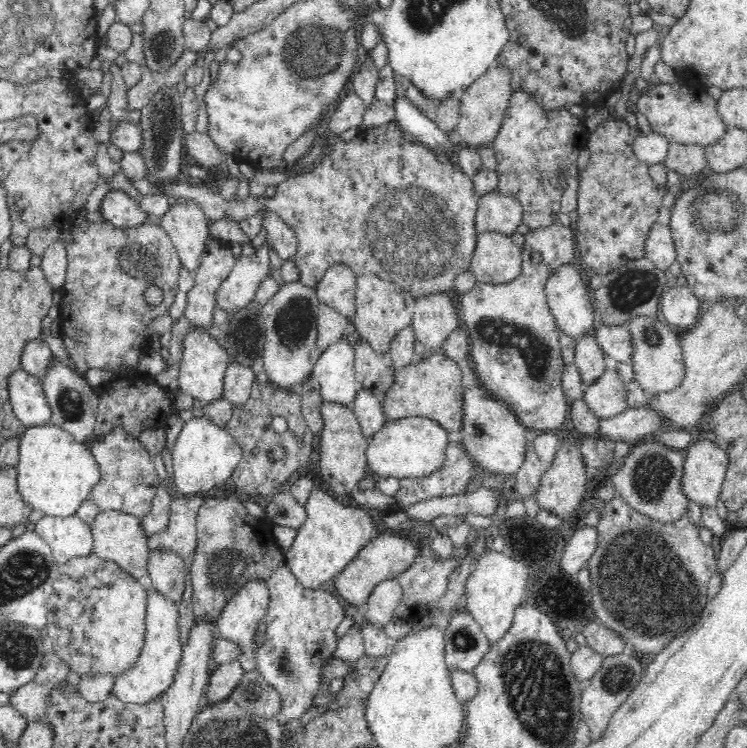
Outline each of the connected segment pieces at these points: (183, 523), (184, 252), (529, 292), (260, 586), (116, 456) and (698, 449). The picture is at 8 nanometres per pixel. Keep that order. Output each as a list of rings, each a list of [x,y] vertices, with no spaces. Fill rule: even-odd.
[[[206,494],[183,495],[170,501],[167,525],[147,537],[150,550],[174,550],[187,562],[193,560],[197,544],[197,514]]]
[[[194,199],[174,202],[167,209],[159,225],[170,235],[177,248],[181,266],[194,274],[202,262],[202,253],[209,237],[205,212]]]
[[[557,222],[540,230],[525,234],[525,243],[521,248],[521,271],[516,278],[500,284],[476,281],[474,286],[460,296],[458,314],[465,322],[470,341],[469,356],[474,361],[474,369],[484,381],[484,388],[492,396],[504,401],[514,415],[532,433],[555,432],[566,419],[568,406],[561,387],[561,370],[564,366],[557,324],[547,303],[544,283],[547,276],[562,263],[577,263],[576,242],[572,226],[563,226]],[[532,254],[540,254],[540,264],[532,264]]]
[[[254,577],[248,579],[241,587],[238,587],[231,597],[225,602],[220,614],[215,620],[217,636],[230,639],[242,645],[242,656],[238,658],[242,669],[248,671],[256,668],[256,653],[251,650],[251,640],[256,630],[257,622],[264,618],[269,601],[268,580]]]
[[[122,426],[112,428],[108,434],[92,436],[87,444],[90,453],[97,462],[100,480],[90,490],[89,498],[100,511],[115,510],[137,517],[144,516],[151,507],[151,498],[163,484],[160,481],[152,456],[144,444],[140,444],[138,437],[133,436]]]
[[[708,438],[694,439],[684,452],[682,493],[700,507],[715,508],[729,464],[727,453]]]

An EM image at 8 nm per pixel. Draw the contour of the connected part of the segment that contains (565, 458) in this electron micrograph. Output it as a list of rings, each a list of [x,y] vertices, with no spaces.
[[[564,444],[562,448],[558,448],[554,454],[552,462],[546,464],[542,471],[540,484],[536,488],[536,492],[531,498],[536,500],[539,508],[552,512],[556,518],[566,518],[570,514],[574,514],[579,503],[583,501],[583,497],[587,491],[587,466],[584,459],[580,455],[580,448],[576,448],[574,444]]]

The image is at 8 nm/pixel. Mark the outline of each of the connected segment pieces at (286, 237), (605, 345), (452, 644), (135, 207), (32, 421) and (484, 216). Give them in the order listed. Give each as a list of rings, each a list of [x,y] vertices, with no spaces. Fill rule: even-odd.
[[[270,210],[263,216],[262,228],[266,231],[266,238],[262,243],[272,248],[283,260],[294,259],[297,251],[297,240],[294,231],[282,222],[280,218]]]
[[[600,325],[594,329],[595,341],[602,354],[613,364],[623,362],[631,364],[631,336],[625,325]]]
[[[454,611],[444,629],[445,663],[450,669],[472,672],[491,645],[490,640],[468,612]]]
[[[120,190],[108,191],[98,212],[105,221],[121,229],[143,225],[148,216],[133,197]]]
[[[16,369],[7,376],[7,396],[14,415],[27,429],[51,422],[51,408],[47,403],[40,377]]]
[[[492,190],[478,196],[475,229],[478,233],[498,231],[512,236],[522,224],[522,206],[512,195]]]

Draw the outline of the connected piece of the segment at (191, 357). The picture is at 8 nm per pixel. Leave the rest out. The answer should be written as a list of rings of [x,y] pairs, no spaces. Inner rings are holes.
[[[189,330],[182,346],[182,360],[179,364],[178,382],[182,392],[202,403],[209,403],[223,396],[223,378],[229,365],[228,354],[224,346],[219,346],[216,339],[207,330]]]

